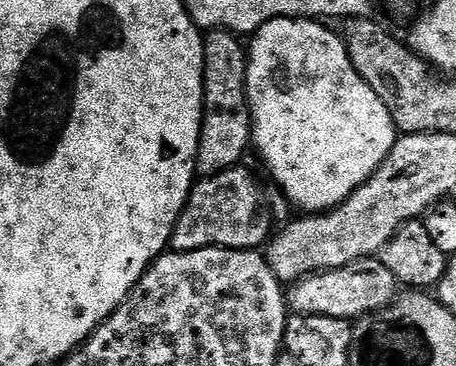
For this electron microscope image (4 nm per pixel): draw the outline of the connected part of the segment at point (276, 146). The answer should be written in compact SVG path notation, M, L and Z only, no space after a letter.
M280 16L252 33L253 45L250 43L247 48L249 65L247 66L245 87L249 94L249 107L253 113L252 147L255 152L257 148L262 162L269 167L270 174L273 175L278 186L285 191L286 198L284 197L284 199L290 205L293 203L301 208L299 210L305 214L316 214L327 212L330 208L338 208L355 189L363 186L363 182L367 182L371 178L371 174L375 174L375 170L379 170L379 166L387 158L387 154L391 154L395 142L399 139L399 129L393 122L393 115L375 94L375 90L371 90L371 86L367 86L367 82L363 82L363 78L359 78L359 70L355 70L355 66L351 62L344 39L338 33L336 36L329 28L332 27L328 23L319 20L302 20L296 16Z

